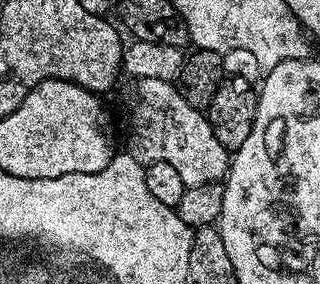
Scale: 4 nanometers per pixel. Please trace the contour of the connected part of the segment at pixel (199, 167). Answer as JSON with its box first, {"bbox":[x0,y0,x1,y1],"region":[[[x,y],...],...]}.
{"bbox":[121,78,231,188],"region":[[[159,78],[130,79],[121,100],[129,107],[129,137],[124,151],[140,164],[168,162],[175,166],[186,188],[224,181],[231,163],[230,149],[215,138],[209,117],[183,98],[176,83]]]}

